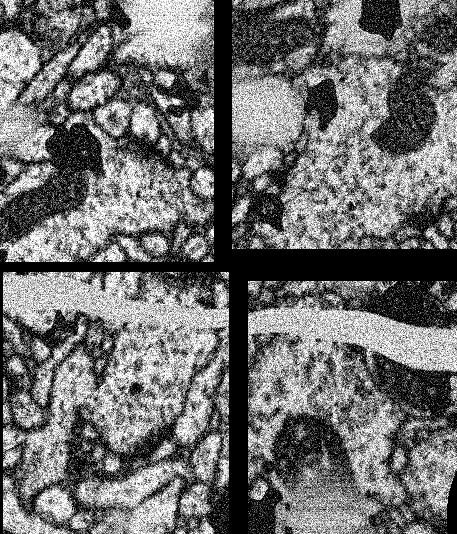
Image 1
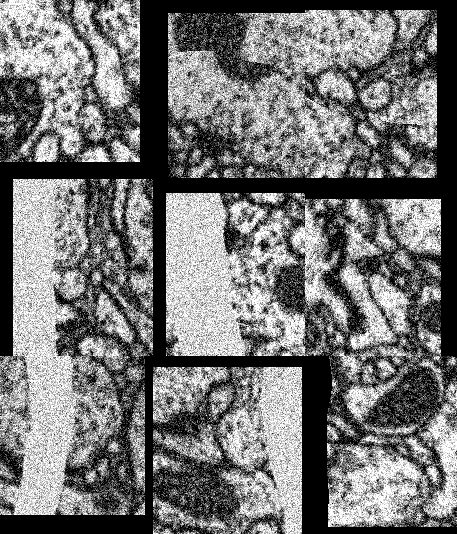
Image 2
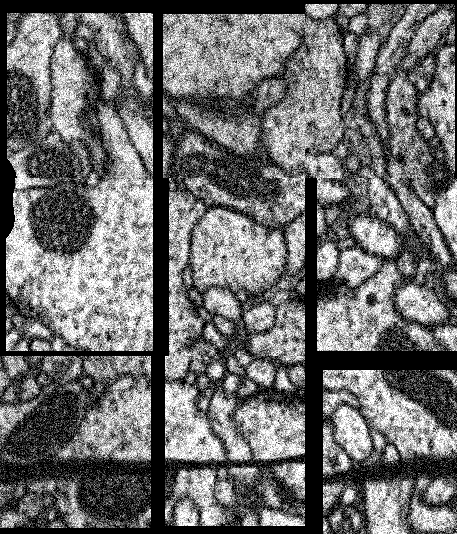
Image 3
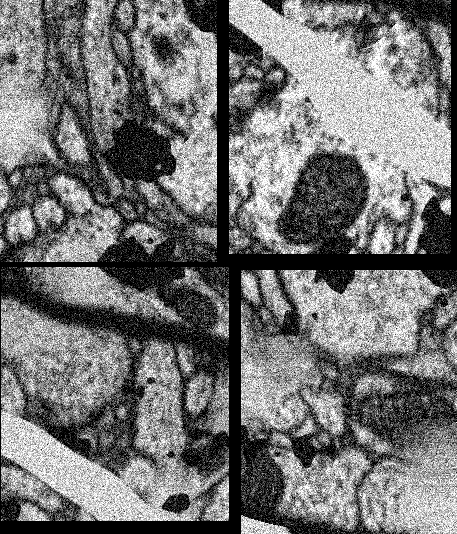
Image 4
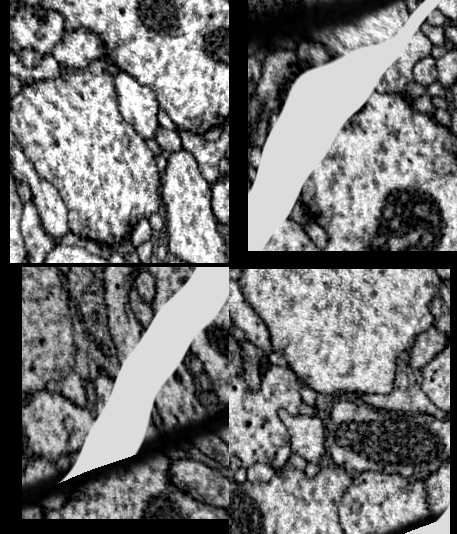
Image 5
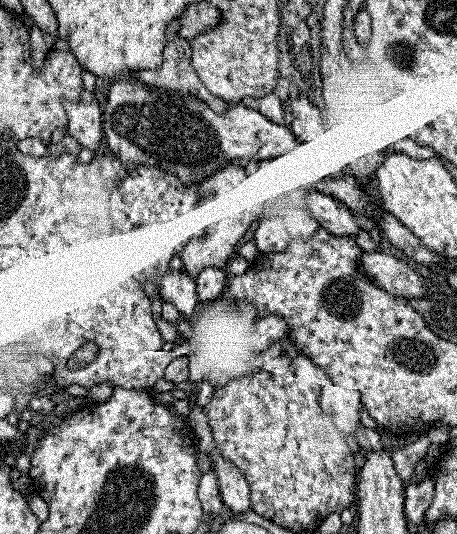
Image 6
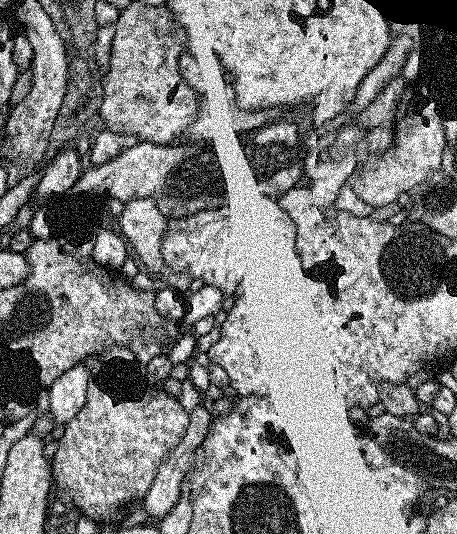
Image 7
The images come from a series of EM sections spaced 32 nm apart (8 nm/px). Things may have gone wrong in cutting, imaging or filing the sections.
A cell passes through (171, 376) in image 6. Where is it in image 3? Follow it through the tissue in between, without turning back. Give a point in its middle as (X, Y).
(200, 361)

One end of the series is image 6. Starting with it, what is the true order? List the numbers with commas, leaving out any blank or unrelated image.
6, 5, 4, 7, 1, 2, 3

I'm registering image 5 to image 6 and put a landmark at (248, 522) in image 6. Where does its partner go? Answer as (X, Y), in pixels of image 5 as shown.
(67, 246)

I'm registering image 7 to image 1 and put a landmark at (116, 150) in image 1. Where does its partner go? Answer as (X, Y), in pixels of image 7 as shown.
(81, 275)

